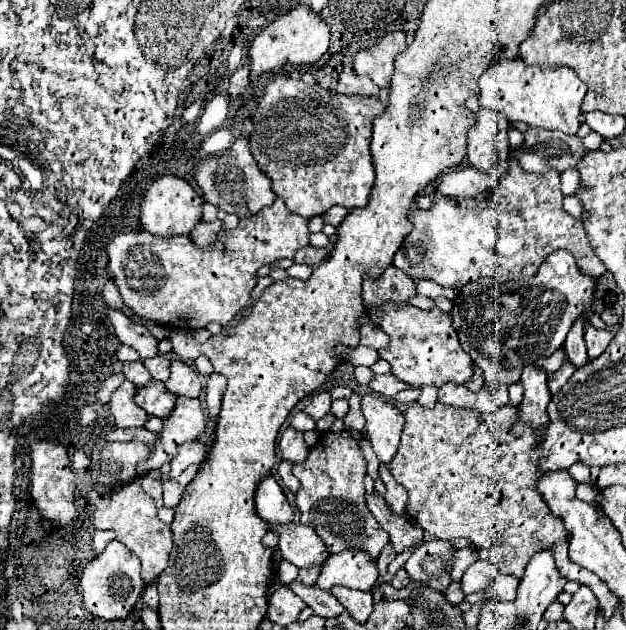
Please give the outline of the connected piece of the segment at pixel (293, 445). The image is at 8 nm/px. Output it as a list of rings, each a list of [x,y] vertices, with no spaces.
[[[287,427],[287,431],[279,439],[281,457],[291,463],[303,463],[309,455],[309,447],[303,441],[303,431],[297,431],[293,427]]]

